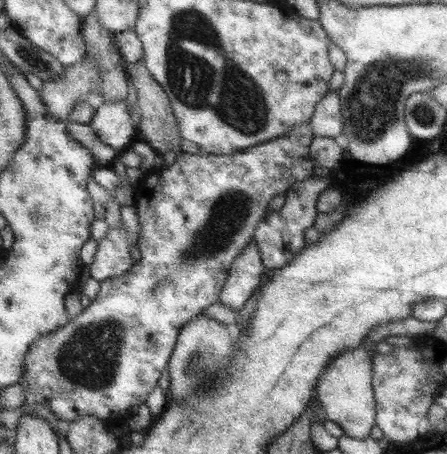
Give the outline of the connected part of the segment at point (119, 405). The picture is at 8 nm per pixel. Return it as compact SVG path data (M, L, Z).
M305 121L283 137L242 152L224 156L184 152L171 166L147 172L134 189L141 259L135 260L123 275L103 281L92 303L55 333L31 342L19 380L26 391L25 402L47 407L66 426L82 415L111 419L111 423L121 423L130 417L133 408L145 402L166 371L183 325L220 299L232 263L253 239L271 200L285 194L296 181L313 175L316 166L310 152L313 139L311 123Z

